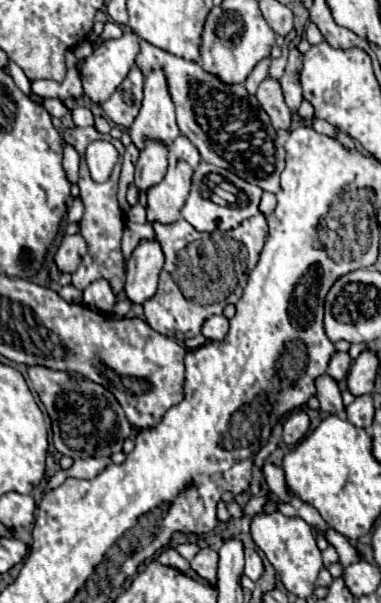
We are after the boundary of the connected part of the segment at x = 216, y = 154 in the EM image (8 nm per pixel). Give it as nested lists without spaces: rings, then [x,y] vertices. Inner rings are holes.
[[[140,40],[136,64],[144,74],[152,68],[162,68],[166,72],[170,96],[176,104],[178,128],[198,148],[202,160],[234,172],[264,192],[276,194],[280,190],[284,162],[276,158],[276,130],[272,128],[270,118],[258,104],[256,96],[250,96],[242,84],[226,86],[216,76],[204,72],[200,64],[176,58],[174,54],[168,54],[144,40]]]

